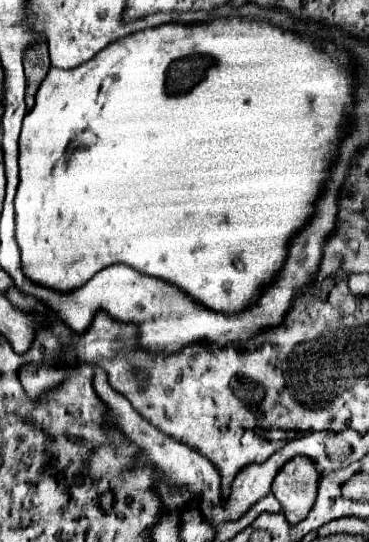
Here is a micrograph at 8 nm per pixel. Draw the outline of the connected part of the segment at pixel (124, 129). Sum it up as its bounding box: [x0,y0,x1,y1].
[16,19,352,311]

